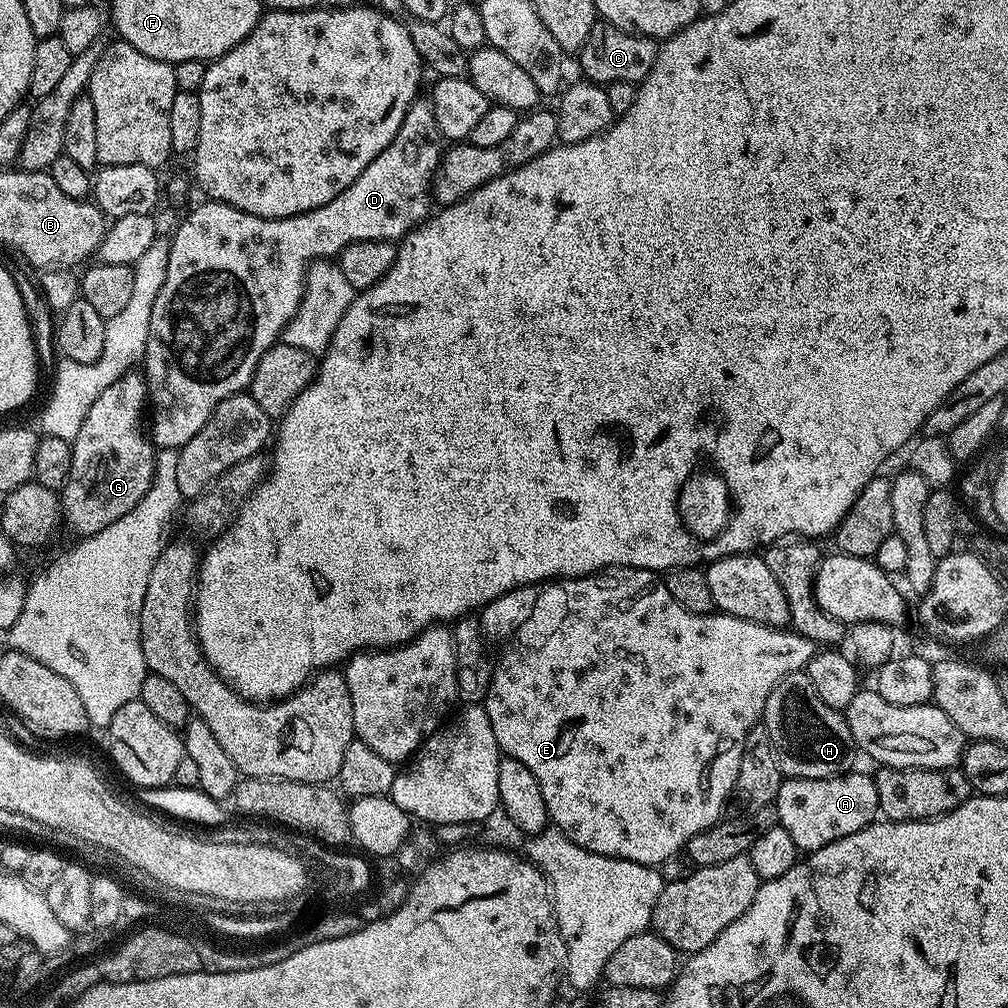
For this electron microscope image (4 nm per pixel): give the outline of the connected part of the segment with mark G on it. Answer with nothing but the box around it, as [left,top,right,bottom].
[59,371,157,537]

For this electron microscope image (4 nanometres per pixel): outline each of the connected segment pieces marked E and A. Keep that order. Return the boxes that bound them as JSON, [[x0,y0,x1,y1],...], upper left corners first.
[[478,568,818,866],[774,770,880,853]]

